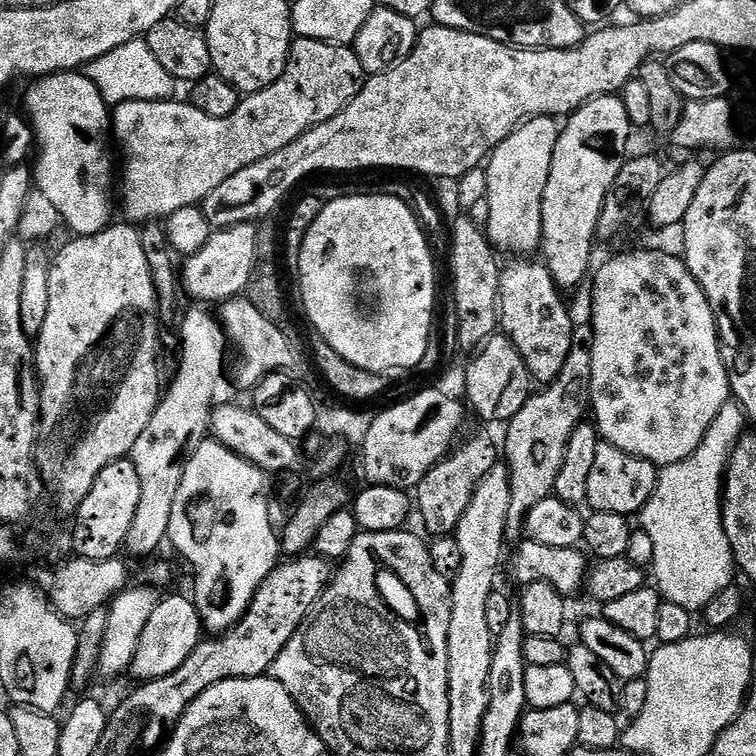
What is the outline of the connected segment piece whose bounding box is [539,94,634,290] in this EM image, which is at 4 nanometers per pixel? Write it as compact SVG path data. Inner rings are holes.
M616 94L595 96L593 100L587 100L577 112L563 121L560 137L554 146L554 162L550 162L546 194L542 194L542 238L539 247L539 251L544 252L543 264L548 267L554 282L561 290L578 287L583 282L584 275L586 280L593 267L592 244L597 243L598 214L602 214L606 194L610 194L610 186L614 186L614 178L618 178L618 170L622 170L629 155L628 139L632 135L634 129L626 114L626 106L623 99Z

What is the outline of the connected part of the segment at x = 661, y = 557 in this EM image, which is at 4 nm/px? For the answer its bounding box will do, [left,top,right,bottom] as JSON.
[638,402,746,614]

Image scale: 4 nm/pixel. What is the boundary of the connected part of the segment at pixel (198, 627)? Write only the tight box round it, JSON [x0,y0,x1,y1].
[131,596,202,682]

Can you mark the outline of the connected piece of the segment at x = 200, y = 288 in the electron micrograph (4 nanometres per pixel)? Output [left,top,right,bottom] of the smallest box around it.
[183,223,258,306]

